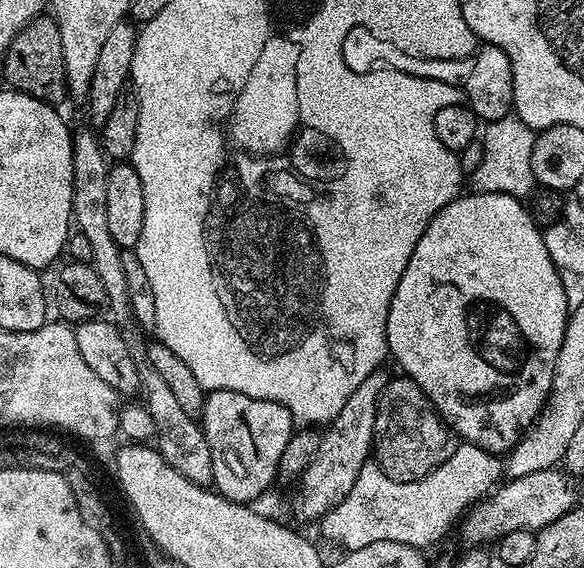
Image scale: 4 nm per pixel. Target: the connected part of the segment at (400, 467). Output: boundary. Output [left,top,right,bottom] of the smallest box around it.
[373,375,452,479]

